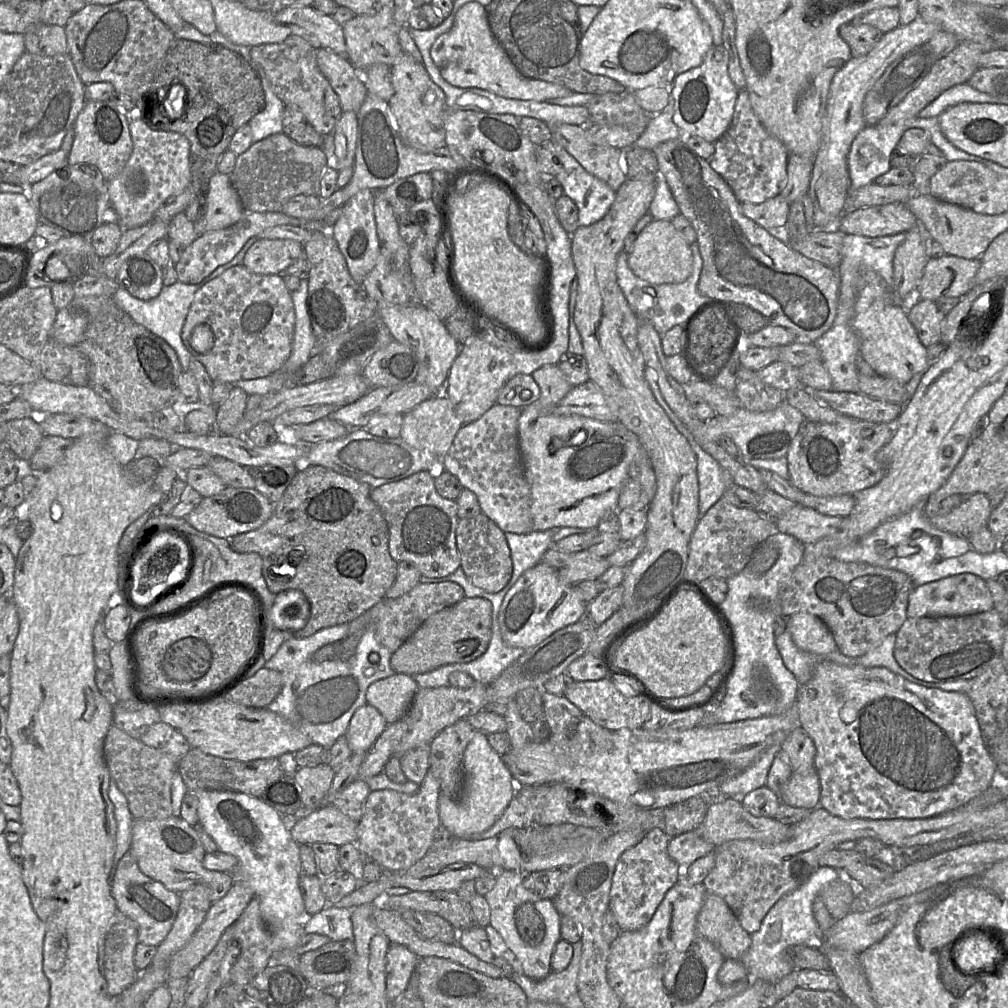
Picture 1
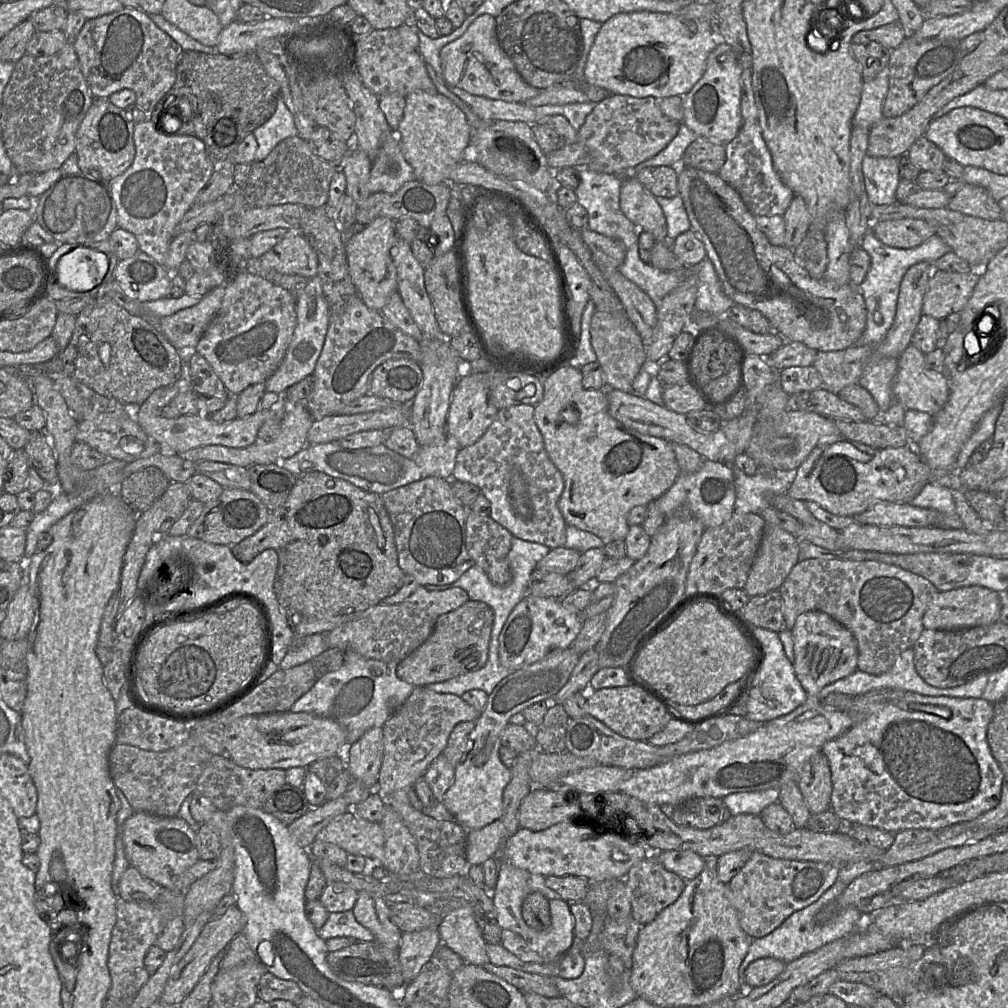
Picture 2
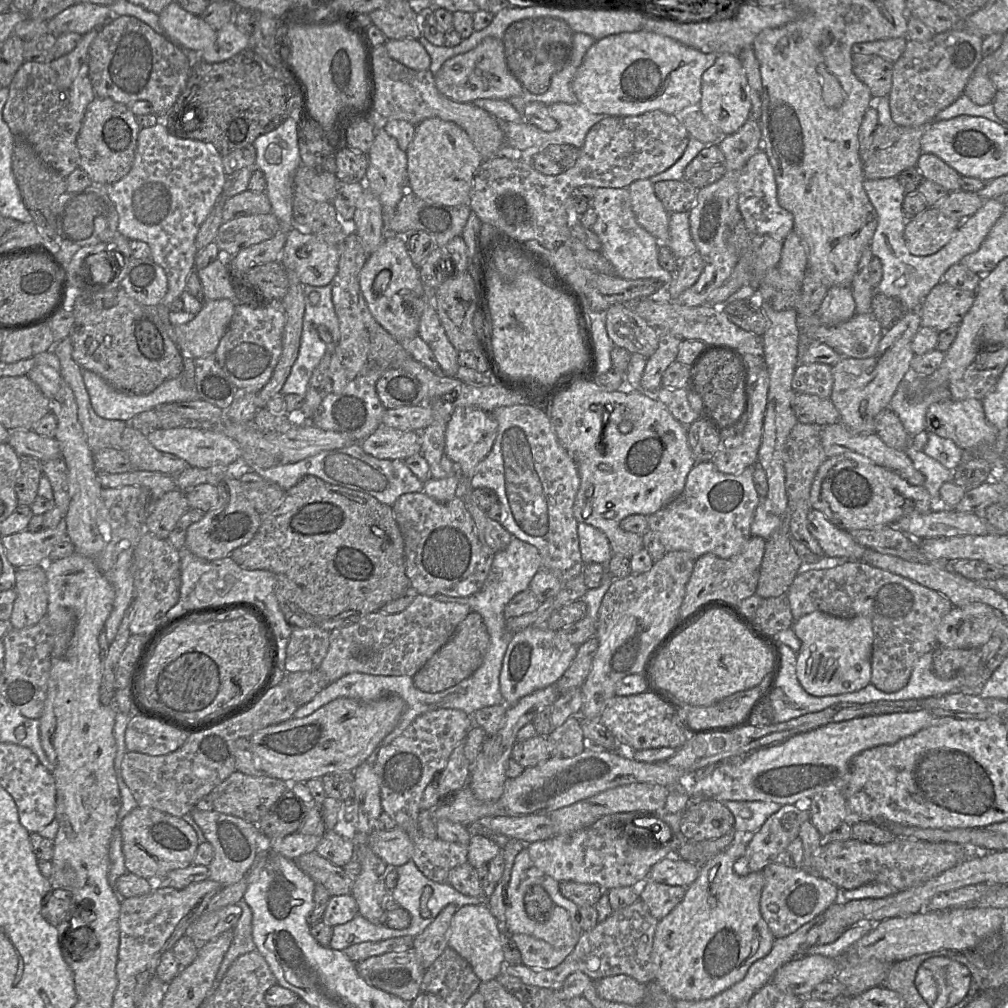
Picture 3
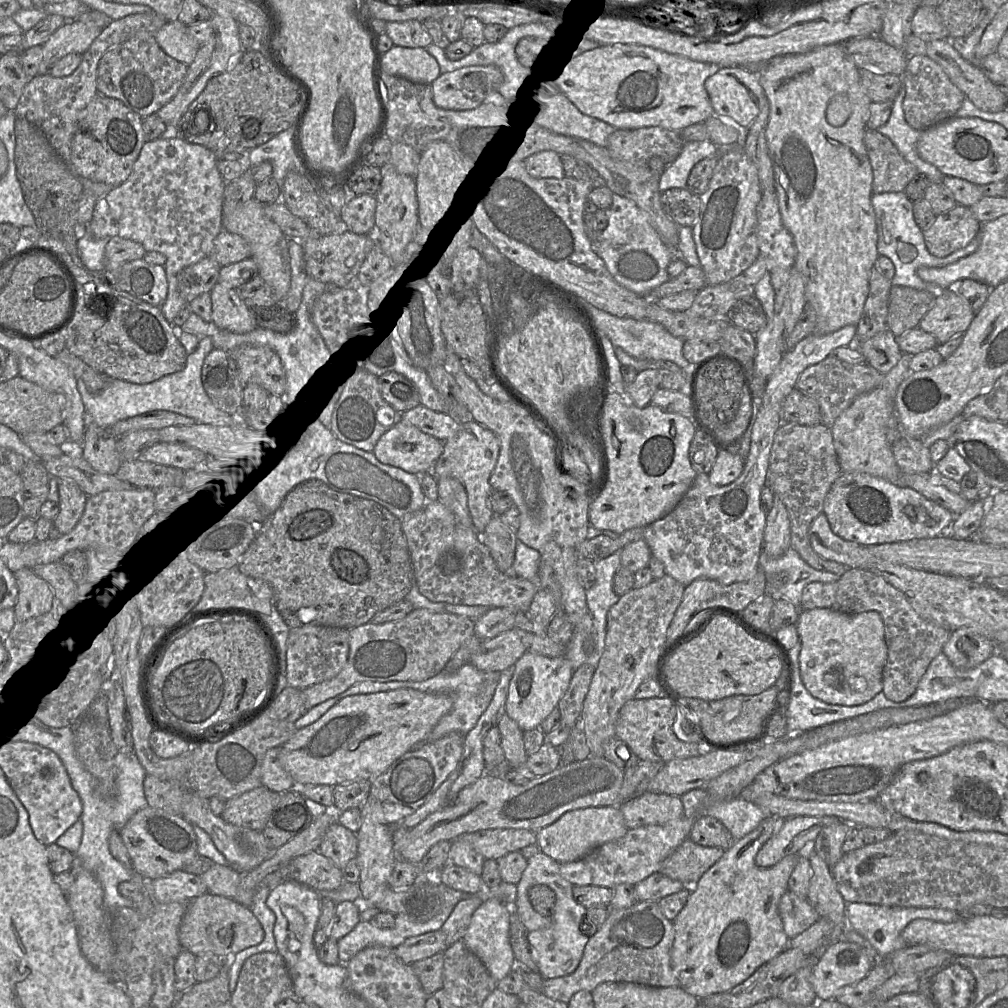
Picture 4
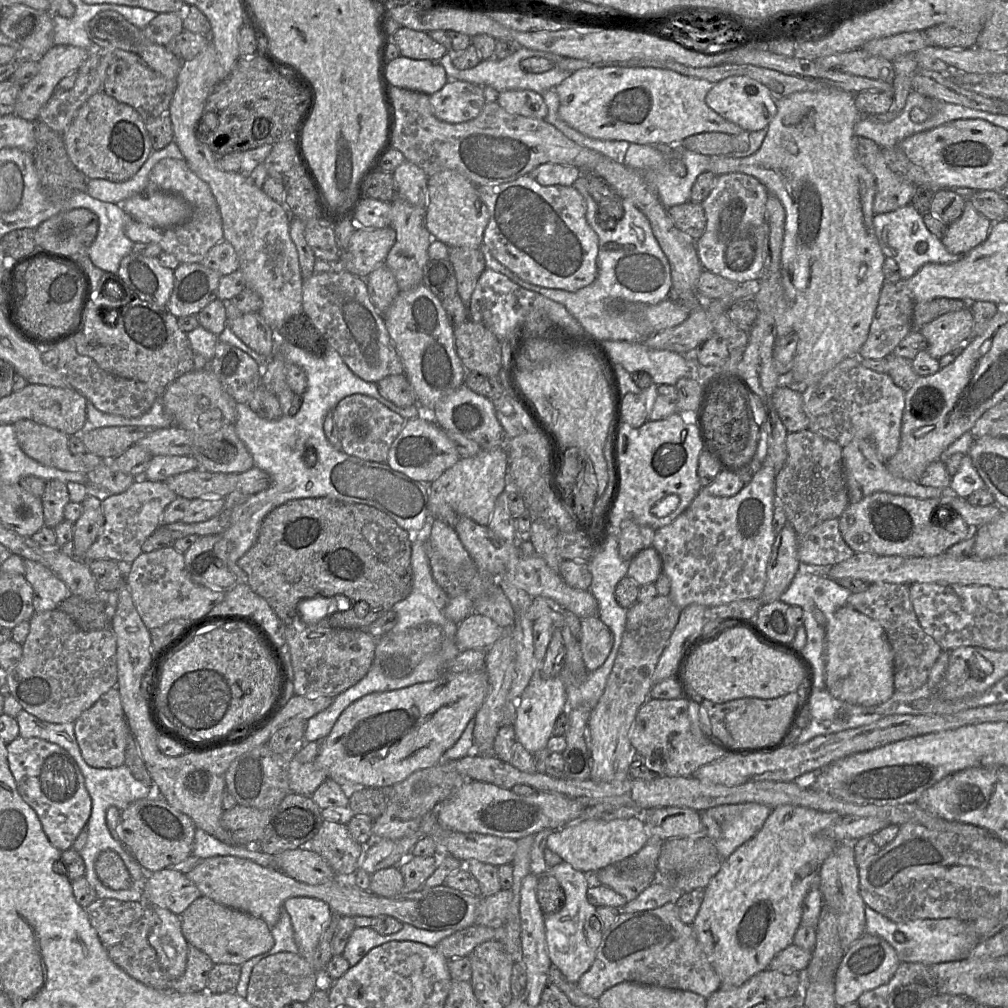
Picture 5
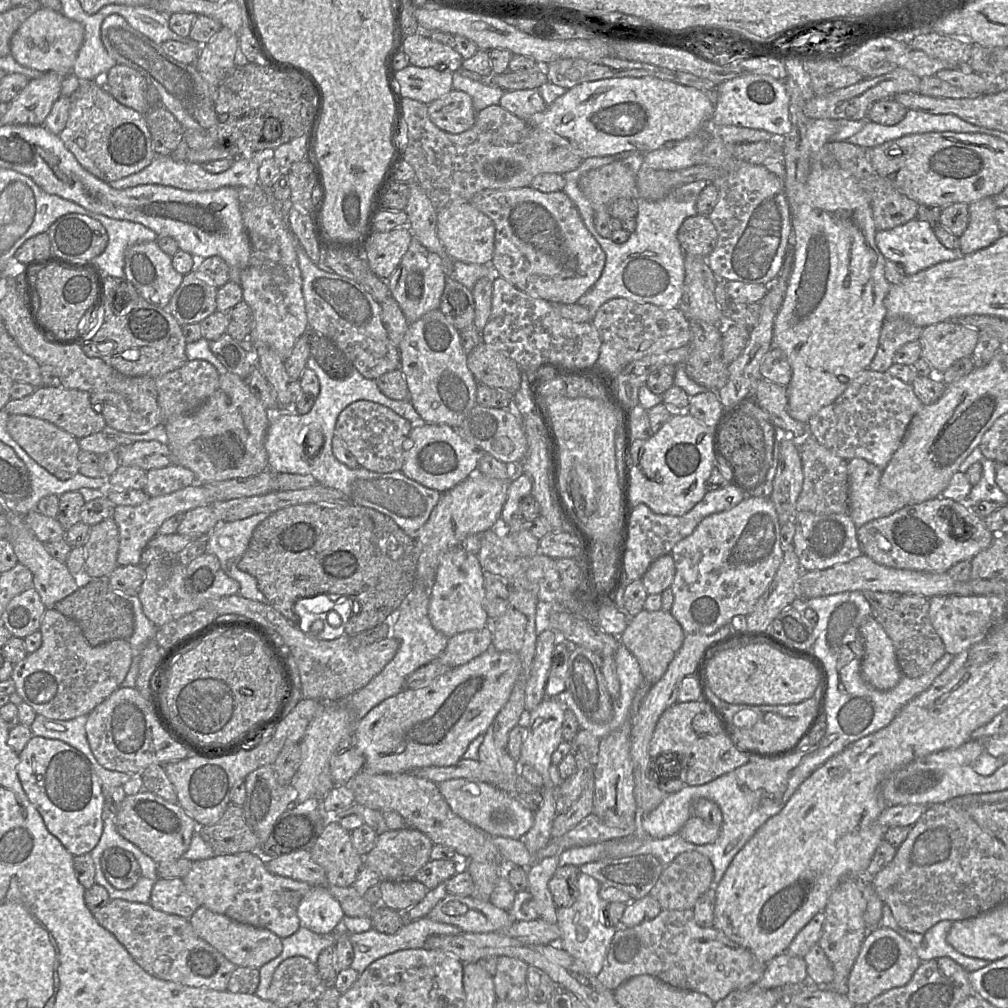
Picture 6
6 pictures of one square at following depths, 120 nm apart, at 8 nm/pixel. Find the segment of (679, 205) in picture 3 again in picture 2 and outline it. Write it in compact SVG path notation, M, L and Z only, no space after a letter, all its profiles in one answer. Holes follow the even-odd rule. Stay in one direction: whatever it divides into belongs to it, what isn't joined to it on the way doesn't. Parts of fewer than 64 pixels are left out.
M644 167L637 170L635 176L655 197L672 198L679 195L677 170L674 167Z

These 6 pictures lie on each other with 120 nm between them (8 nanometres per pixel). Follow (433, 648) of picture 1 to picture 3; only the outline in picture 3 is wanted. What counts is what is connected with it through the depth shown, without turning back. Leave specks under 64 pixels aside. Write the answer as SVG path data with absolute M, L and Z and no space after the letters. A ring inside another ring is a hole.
M470 611L466 618L457 626L449 641L442 646L412 677L414 685L421 691L428 693L446 690L465 678L469 677L481 664L489 645L489 633L481 615Z

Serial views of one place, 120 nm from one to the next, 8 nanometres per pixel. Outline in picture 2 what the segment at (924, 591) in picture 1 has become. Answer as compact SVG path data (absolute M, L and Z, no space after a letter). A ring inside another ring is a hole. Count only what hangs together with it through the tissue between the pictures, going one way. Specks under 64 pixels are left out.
M960 586L947 591L938 591L929 603L923 616L927 629L957 630L975 626L991 625L1000 620L1002 600L999 593L982 586Z

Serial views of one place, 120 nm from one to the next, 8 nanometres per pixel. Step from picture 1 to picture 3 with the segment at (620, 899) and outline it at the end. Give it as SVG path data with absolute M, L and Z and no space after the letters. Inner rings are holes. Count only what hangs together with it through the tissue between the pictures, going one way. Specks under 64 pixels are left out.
M645 879L638 890L639 900L648 906L654 918L660 920L683 900L686 888Z

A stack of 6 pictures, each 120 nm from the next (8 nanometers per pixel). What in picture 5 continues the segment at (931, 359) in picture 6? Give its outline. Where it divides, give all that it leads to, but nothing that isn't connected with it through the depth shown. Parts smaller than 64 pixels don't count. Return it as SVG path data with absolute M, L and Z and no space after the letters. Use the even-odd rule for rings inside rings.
M970 308L943 314L919 330L926 338L926 351L935 359L950 353L972 338L974 316Z

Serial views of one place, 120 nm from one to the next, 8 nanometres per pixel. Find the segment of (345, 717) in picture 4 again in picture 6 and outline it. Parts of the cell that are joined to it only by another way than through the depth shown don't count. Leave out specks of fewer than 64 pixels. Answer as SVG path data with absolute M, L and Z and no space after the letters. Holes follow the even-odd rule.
M490 647L467 663L450 669L429 685L404 689L373 707L354 726L354 745L365 759L362 771L374 774L407 773L428 766L450 766L463 758L469 744L483 735L507 703L522 671L516 653Z

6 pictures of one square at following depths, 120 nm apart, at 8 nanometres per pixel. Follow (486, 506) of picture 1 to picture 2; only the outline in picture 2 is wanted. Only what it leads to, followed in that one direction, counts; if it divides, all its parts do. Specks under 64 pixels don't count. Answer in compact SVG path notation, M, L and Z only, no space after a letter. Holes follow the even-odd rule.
M515 405L498 410L493 423L476 443L459 449L452 479L479 487L490 502L490 517L513 536L554 549L564 547L566 542L567 524L558 508L564 479L545 450L543 437L534 421L534 410L532 405Z

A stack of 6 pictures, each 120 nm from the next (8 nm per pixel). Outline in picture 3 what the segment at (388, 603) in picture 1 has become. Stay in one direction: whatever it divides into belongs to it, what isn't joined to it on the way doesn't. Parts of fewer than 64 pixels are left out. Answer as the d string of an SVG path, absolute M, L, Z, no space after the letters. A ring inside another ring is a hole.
M418 594L402 612L368 614L351 625L330 630L328 652L319 669L330 684L350 673L413 677L452 637L470 609L457 602L442 602Z

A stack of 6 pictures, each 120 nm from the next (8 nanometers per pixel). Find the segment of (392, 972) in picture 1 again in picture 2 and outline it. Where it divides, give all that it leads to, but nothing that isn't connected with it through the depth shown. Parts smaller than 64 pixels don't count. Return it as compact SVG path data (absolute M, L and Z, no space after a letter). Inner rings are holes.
M438 927L402 932L398 957L405 983L410 983L417 977L422 967L441 944Z

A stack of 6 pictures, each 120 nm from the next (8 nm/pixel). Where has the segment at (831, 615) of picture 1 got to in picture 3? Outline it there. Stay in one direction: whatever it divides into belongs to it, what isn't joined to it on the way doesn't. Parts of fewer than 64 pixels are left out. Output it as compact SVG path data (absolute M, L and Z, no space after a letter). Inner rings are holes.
M863 561L798 573L787 596L794 621L814 611L840 618L869 617L874 635L871 683L883 692L895 692L907 685L919 657L932 653L939 645L939 624L954 606L933 589Z

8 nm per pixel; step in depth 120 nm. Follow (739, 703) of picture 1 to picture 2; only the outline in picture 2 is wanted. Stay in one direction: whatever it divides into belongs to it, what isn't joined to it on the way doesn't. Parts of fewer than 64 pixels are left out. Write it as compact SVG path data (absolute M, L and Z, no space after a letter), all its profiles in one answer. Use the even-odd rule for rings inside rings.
M752 627L764 648L765 659L759 672L751 679L747 678L747 686L741 694L742 704L745 704L744 717L754 721L768 722L802 705L808 698L808 694L795 674L793 663L785 655L778 633Z

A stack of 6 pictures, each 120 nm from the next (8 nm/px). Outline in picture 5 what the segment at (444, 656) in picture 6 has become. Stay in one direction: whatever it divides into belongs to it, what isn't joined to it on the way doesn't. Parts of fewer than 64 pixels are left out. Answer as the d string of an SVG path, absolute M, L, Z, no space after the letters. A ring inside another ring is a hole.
M472 614L457 626L455 641L459 652L488 650L506 629L481 614Z

